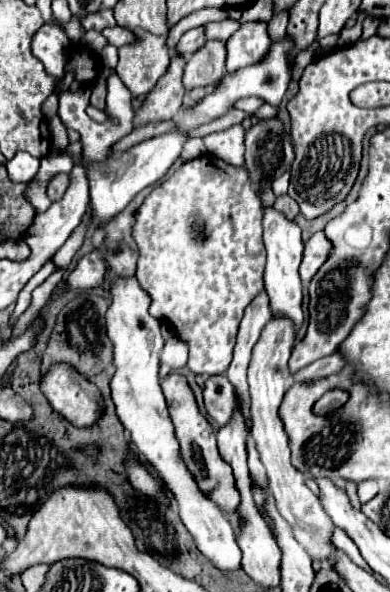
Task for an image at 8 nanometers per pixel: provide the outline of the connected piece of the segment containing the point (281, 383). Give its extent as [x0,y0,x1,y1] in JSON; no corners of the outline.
[248,316,334,564]

